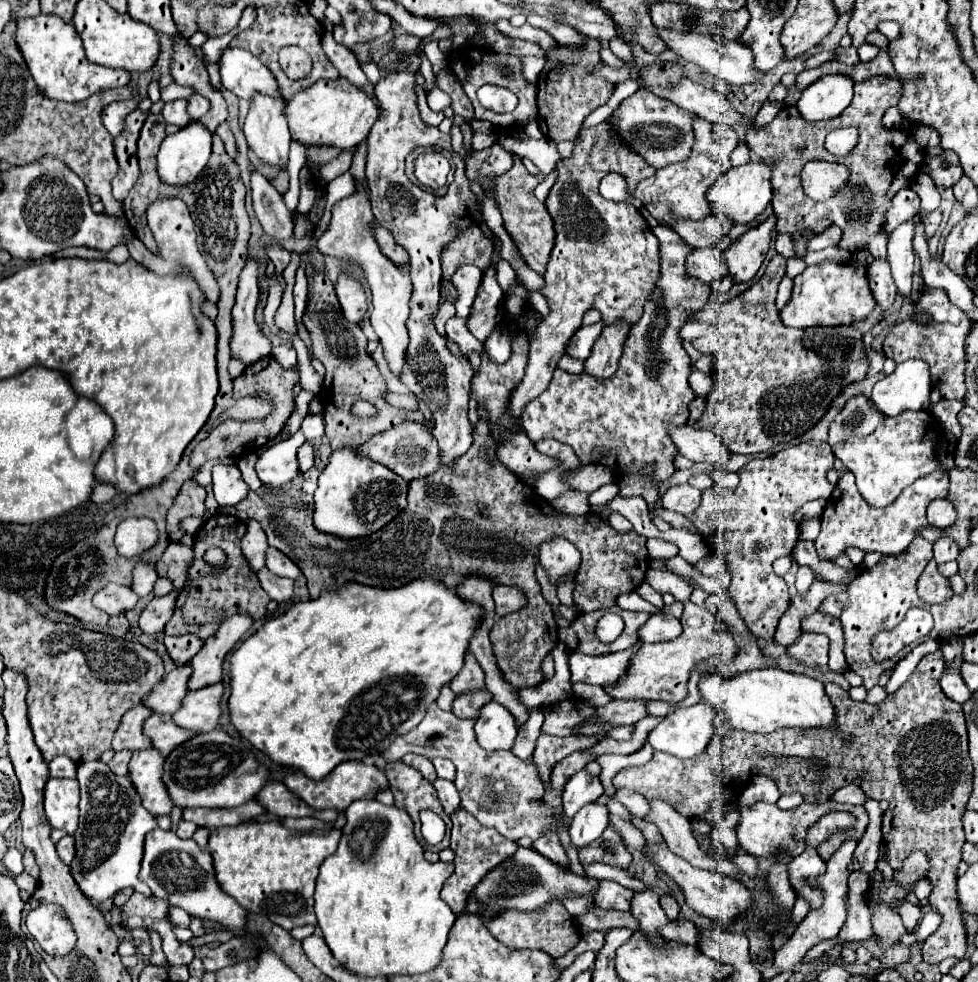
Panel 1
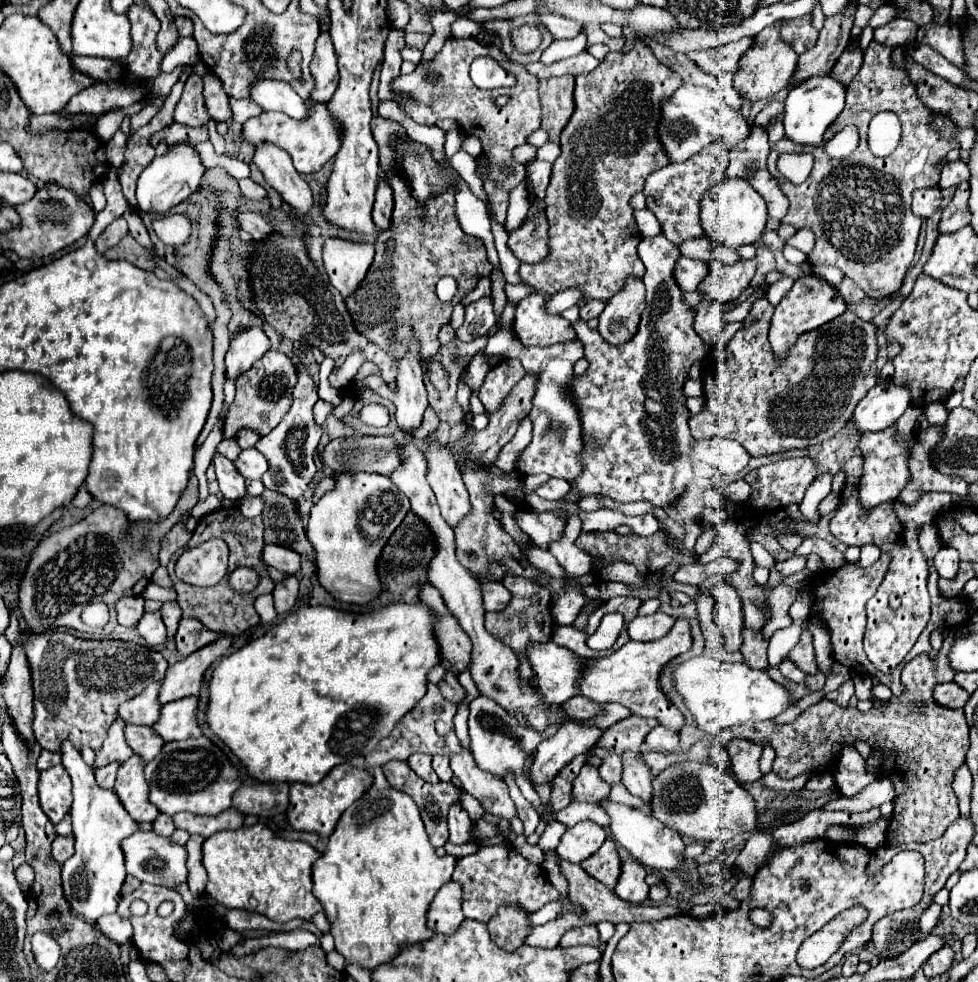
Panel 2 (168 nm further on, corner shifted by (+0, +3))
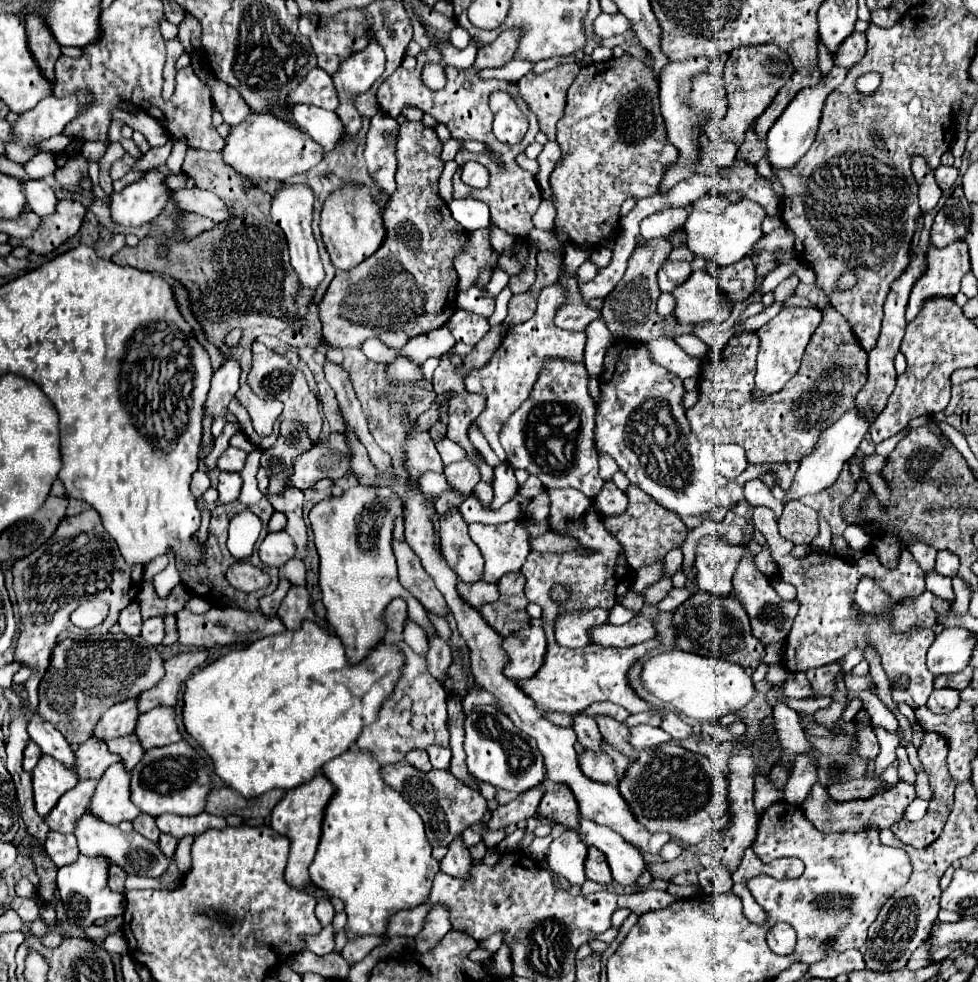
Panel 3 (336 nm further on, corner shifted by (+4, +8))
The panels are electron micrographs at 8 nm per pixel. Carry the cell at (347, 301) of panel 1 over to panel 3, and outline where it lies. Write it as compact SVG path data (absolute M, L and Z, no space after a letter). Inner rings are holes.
M343 184L337 192L329 194L321 212L321 234L331 262L339 270L351 270L367 260L385 240L383 206L379 206L377 194L363 184Z

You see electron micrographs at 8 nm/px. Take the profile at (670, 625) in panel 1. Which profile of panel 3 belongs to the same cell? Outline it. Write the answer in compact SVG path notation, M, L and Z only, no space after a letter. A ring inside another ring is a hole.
M637 616L623 626L601 624L597 628L589 628L591 644L603 646L603 648L627 648L633 644L647 642L653 636L655 636L655 626L645 616Z

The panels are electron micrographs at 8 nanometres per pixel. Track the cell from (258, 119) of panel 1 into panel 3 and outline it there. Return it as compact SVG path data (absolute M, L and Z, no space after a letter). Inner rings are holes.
M281 184L281 192L277 196L273 196L273 208L271 208L271 218L277 226L281 226L281 230L287 236L287 246L289 246L289 262L293 266L293 270L299 276L299 292L295 298L295 306L299 310L299 318L303 320L305 314L309 312L309 304L315 300L317 288L325 278L325 270L317 252L317 244L313 238L313 230L311 230L311 212L313 212L313 192L307 184Z

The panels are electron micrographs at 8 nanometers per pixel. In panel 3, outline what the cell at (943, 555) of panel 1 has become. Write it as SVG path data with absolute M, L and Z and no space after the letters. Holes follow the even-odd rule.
M939 552L937 554L937 566L935 566L935 570L937 570L937 574L941 574L941 576L949 576L949 578L953 578L953 576L957 576L957 570L959 570L959 560L957 560L957 556L953 556L951 552Z

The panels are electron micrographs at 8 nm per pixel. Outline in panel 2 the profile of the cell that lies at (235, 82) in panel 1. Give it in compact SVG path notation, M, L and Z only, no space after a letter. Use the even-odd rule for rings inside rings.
M253 81L249 87L249 99L263 111L283 111L295 119L307 115L303 99L285 81Z

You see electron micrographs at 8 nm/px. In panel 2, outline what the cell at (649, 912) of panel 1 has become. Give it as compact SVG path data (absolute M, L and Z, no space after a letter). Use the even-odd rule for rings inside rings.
M627 859L627 861L623 861L621 871L623 873L615 887L617 897L621 897L623 901L629 901L629 903L635 903L635 905L645 903L649 899L649 885L645 883L645 875L647 875L645 867Z

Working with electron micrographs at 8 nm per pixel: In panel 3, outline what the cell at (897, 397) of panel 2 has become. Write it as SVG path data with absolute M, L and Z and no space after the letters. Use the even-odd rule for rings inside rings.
M853 408L853 410L845 412L833 426L829 426L821 434L821 438L819 438L817 446L813 448L813 452L807 454L799 462L799 470L797 470L797 474L793 478L793 484L791 484L791 490L785 494L783 502L793 502L793 500L799 500L799 498L803 498L807 494L817 494L817 492L821 492L825 488L831 488L835 484L835 480L839 478L843 464L855 454L855 450L859 448L859 444L863 440L863 434L869 430L871 424L873 424L871 418L859 416L857 408Z

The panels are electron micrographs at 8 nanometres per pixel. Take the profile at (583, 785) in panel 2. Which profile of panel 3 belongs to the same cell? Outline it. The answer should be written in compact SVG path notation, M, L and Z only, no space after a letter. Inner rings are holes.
M585 750L583 754L579 754L579 766L581 766L581 772L585 776L589 776L591 780L605 782L605 784L609 784L609 782L617 784L617 772L615 772L613 758L607 756L605 752Z

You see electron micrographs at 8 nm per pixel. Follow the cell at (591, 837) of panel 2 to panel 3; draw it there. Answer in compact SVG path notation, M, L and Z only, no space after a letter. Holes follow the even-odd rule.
M565 830L559 838L555 838L549 846L547 862L553 870L553 874L565 878L571 886L581 886L585 878L585 862L587 846L581 842L579 834L575 830Z

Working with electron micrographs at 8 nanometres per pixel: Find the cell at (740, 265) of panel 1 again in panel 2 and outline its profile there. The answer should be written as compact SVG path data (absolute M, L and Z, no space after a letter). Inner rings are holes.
M739 259L733 265L721 265L711 263L707 279L699 285L699 291L705 295L705 299L711 301L731 301L741 295L741 291L751 283L755 275L757 259Z

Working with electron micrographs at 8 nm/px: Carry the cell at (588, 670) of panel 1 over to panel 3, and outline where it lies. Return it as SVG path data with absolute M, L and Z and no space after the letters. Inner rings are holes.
M527 626L503 638L503 650L509 656L503 672L507 678L531 678L543 664L547 640L541 626Z

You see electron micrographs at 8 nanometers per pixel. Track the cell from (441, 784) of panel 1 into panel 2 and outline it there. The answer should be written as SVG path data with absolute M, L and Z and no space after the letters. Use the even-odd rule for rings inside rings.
M461 803L449 807L447 819L449 819L449 833L451 833L449 841L451 841L451 843L457 843L457 845L467 843L467 841L469 841L471 819L469 819L467 811L461 807Z

